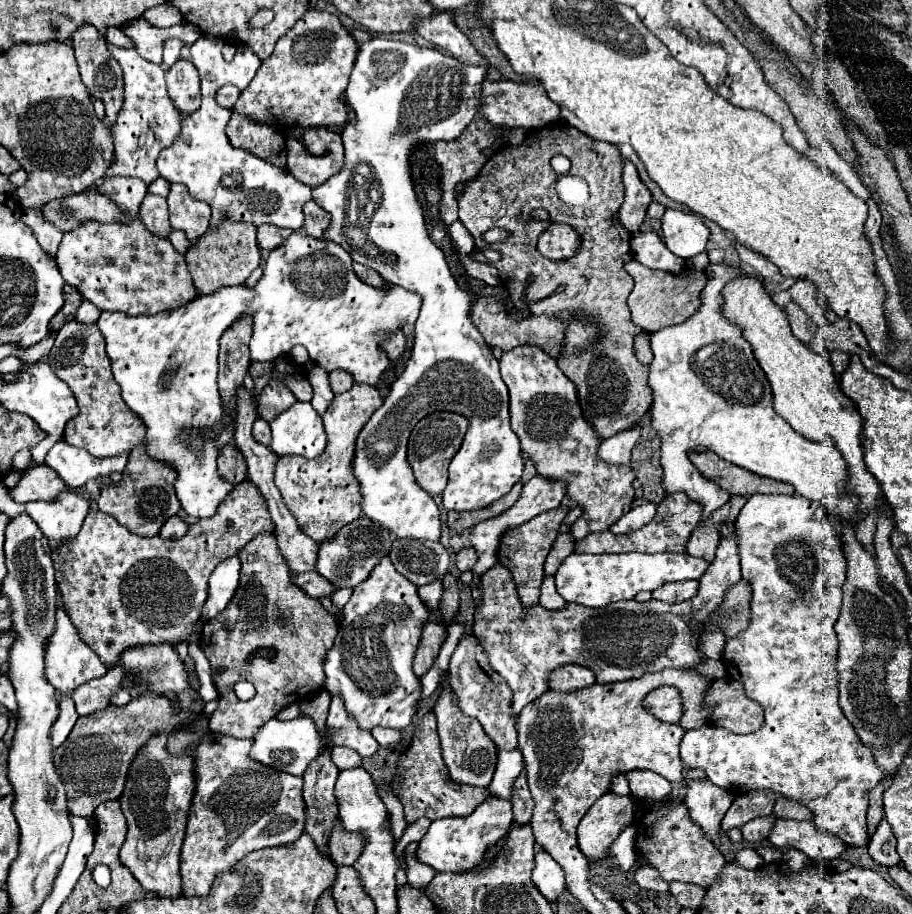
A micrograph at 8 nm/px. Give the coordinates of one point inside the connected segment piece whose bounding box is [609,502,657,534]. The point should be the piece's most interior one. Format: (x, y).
(640, 515)

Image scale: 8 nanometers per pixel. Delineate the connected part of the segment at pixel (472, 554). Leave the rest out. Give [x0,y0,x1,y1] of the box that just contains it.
[457,548,477,572]

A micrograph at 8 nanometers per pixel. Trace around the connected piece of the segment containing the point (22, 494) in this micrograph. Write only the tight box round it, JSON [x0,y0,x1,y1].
[9,460,65,502]

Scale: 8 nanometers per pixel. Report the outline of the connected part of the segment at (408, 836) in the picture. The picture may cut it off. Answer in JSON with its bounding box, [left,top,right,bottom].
[395,817,431,856]

